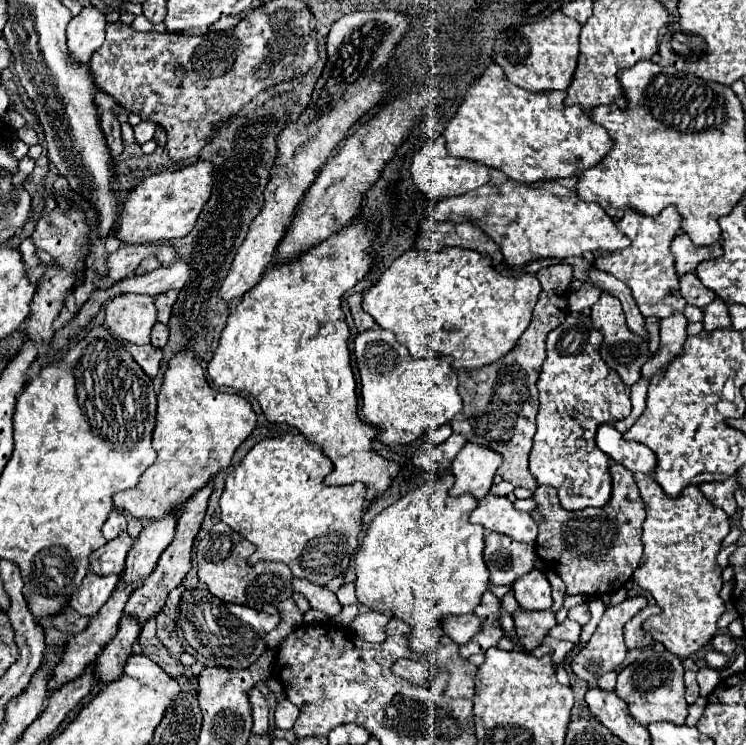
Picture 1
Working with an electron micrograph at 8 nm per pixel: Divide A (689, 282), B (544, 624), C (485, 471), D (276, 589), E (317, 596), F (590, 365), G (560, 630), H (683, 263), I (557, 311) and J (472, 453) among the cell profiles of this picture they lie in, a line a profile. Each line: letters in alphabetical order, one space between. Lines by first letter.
A
B
C J
D
E
F
G
H
I

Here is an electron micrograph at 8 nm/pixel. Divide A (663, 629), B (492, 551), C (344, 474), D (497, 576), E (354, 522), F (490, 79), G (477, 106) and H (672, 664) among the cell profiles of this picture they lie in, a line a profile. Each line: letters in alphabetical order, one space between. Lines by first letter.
A
B D
C
E
F G
H

